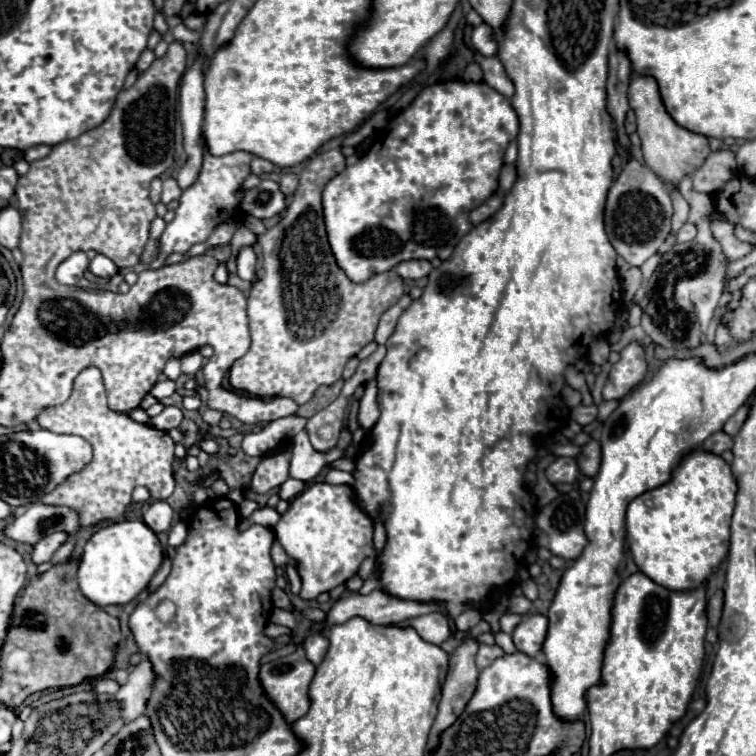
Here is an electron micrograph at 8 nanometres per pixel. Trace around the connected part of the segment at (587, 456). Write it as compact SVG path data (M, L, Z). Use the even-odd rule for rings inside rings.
M591 439L587 445L581 447L581 453L577 457L577 465L583 475L587 475L587 477L597 475L599 465L601 465L601 447L595 439Z

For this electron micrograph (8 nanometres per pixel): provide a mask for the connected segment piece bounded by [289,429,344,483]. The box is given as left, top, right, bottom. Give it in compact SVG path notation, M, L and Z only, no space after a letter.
M299 431L291 441L291 477L301 479L305 483L313 481L319 471L325 467L325 463L339 459L344 455L344 449L334 448L329 453L319 453L311 447L307 431Z

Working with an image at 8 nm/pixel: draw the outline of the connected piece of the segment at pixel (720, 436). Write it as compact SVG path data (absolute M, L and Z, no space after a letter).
M715 433L715 435L711 435L709 439L705 439L705 445L703 445L705 451L713 451L717 455L721 455L723 451L727 451L731 447L733 447L733 437L727 435L727 433Z

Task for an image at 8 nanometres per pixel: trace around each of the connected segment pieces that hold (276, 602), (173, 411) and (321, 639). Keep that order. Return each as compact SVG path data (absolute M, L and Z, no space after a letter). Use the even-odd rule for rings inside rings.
M275 587L275 589L273 589L271 599L274 607L288 610L291 612L294 611L294 607L290 601L290 598L284 590Z
M165 407L161 415L153 417L149 423L157 429L163 429L163 431L169 431L169 429L175 429L179 427L183 421L183 411L179 407Z
M311 635L305 639L303 643L303 649L305 649L305 655L311 663L319 665L327 653L327 647L329 647L329 641L325 635Z

